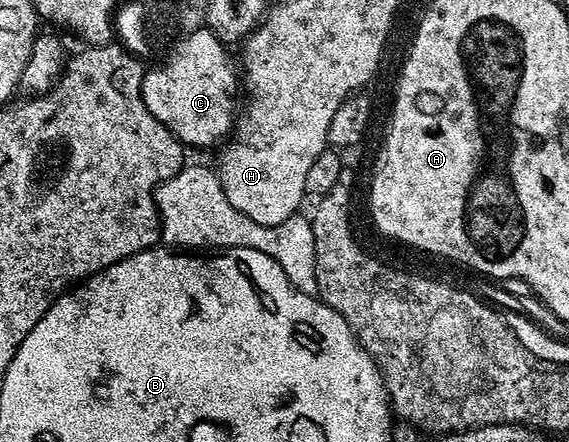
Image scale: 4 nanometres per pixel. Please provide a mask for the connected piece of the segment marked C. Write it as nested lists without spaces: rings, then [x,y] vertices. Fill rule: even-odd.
[[[200,27],[186,34],[170,50],[171,58],[164,65],[148,68],[143,74],[145,107],[184,146],[196,145],[199,149],[218,146],[232,132],[237,120],[235,92],[241,89],[241,73],[236,58],[234,61],[227,49],[210,29]]]

